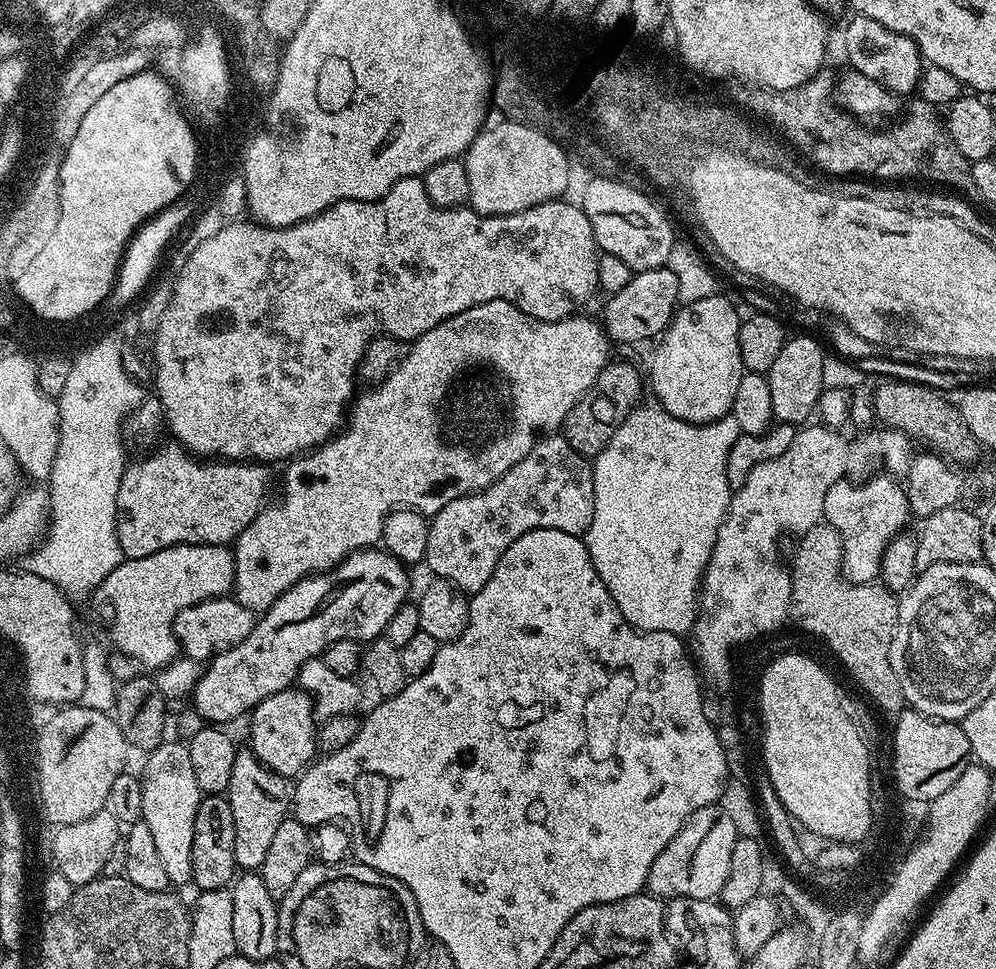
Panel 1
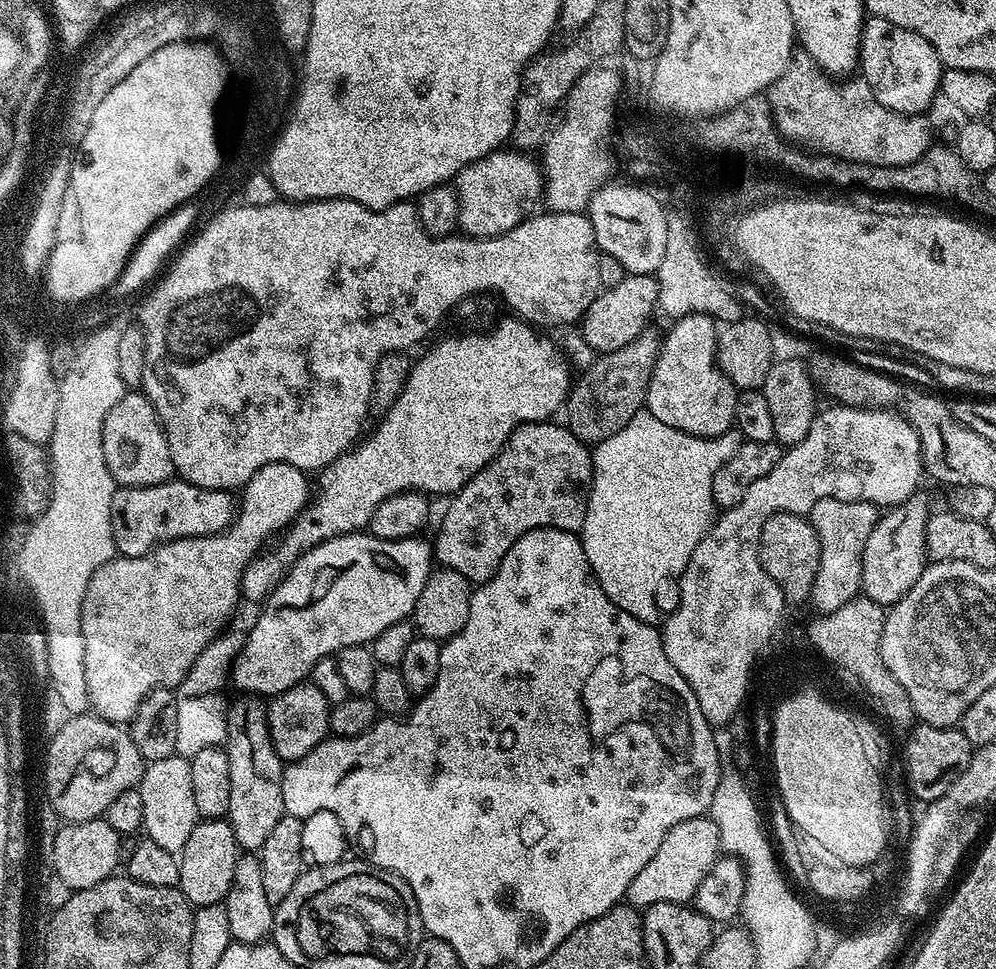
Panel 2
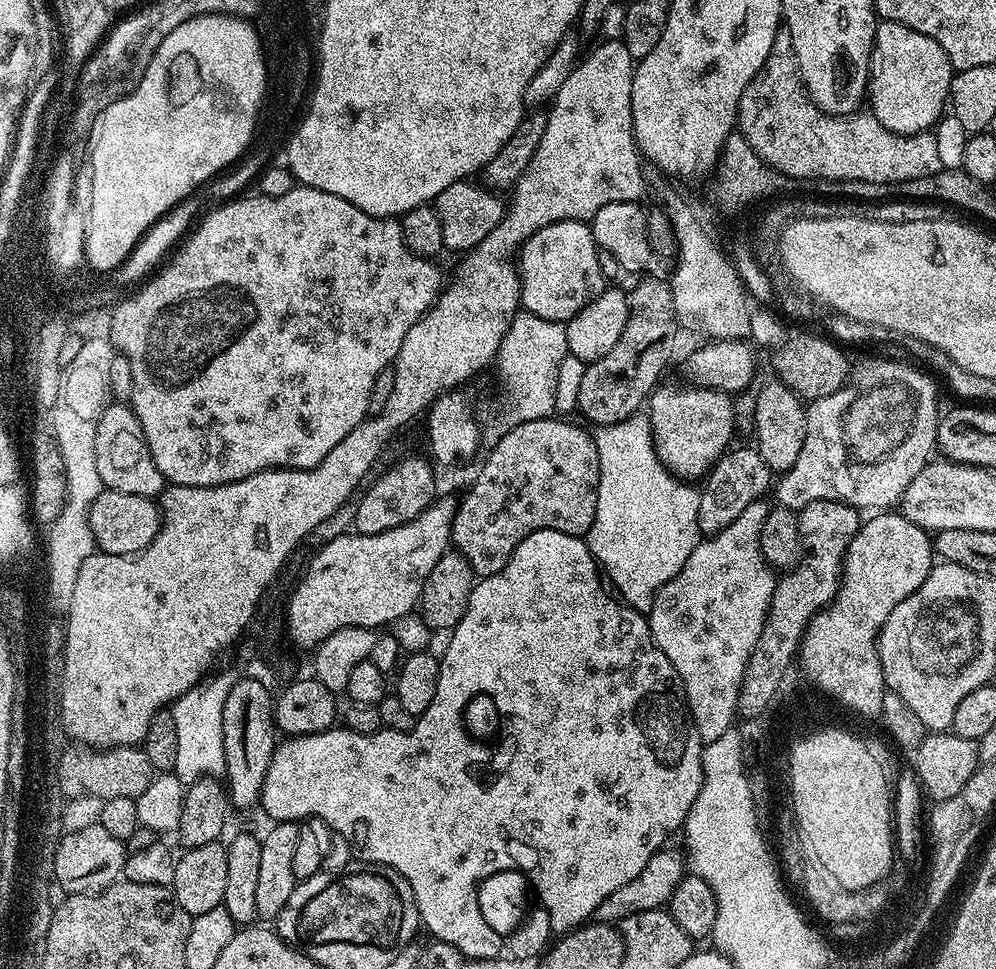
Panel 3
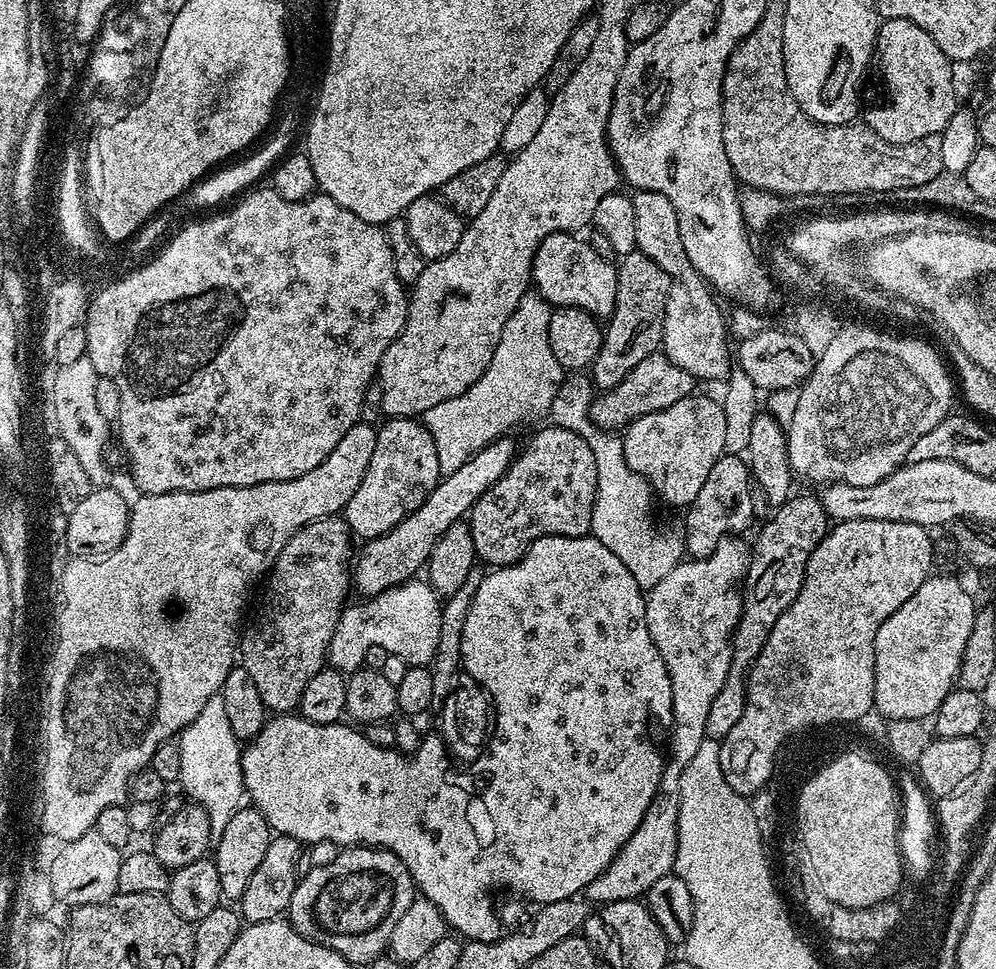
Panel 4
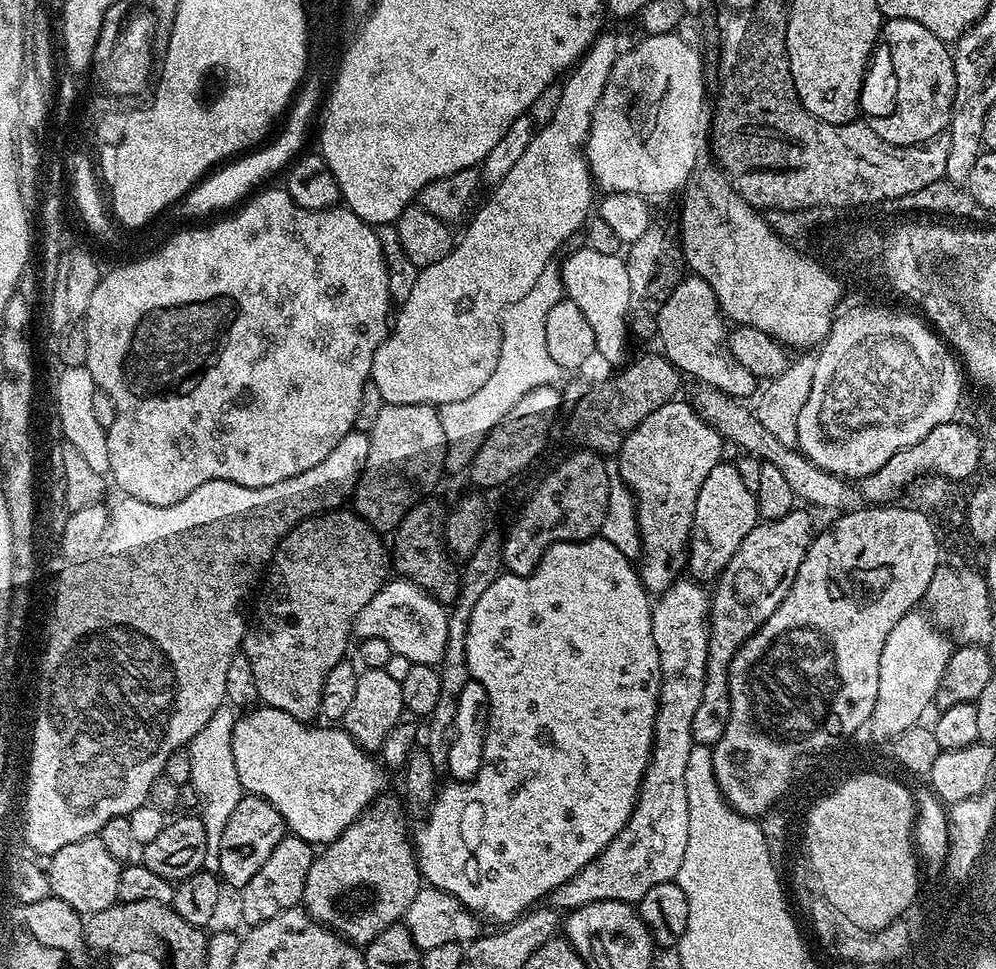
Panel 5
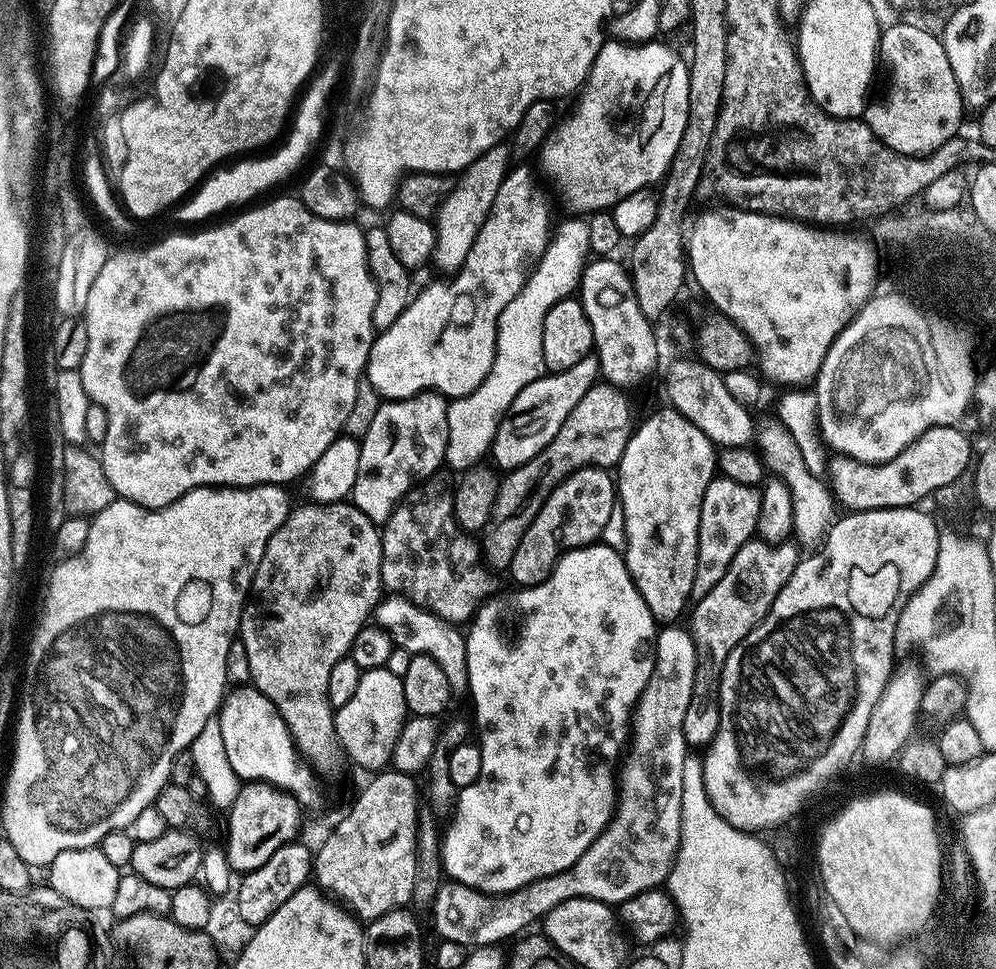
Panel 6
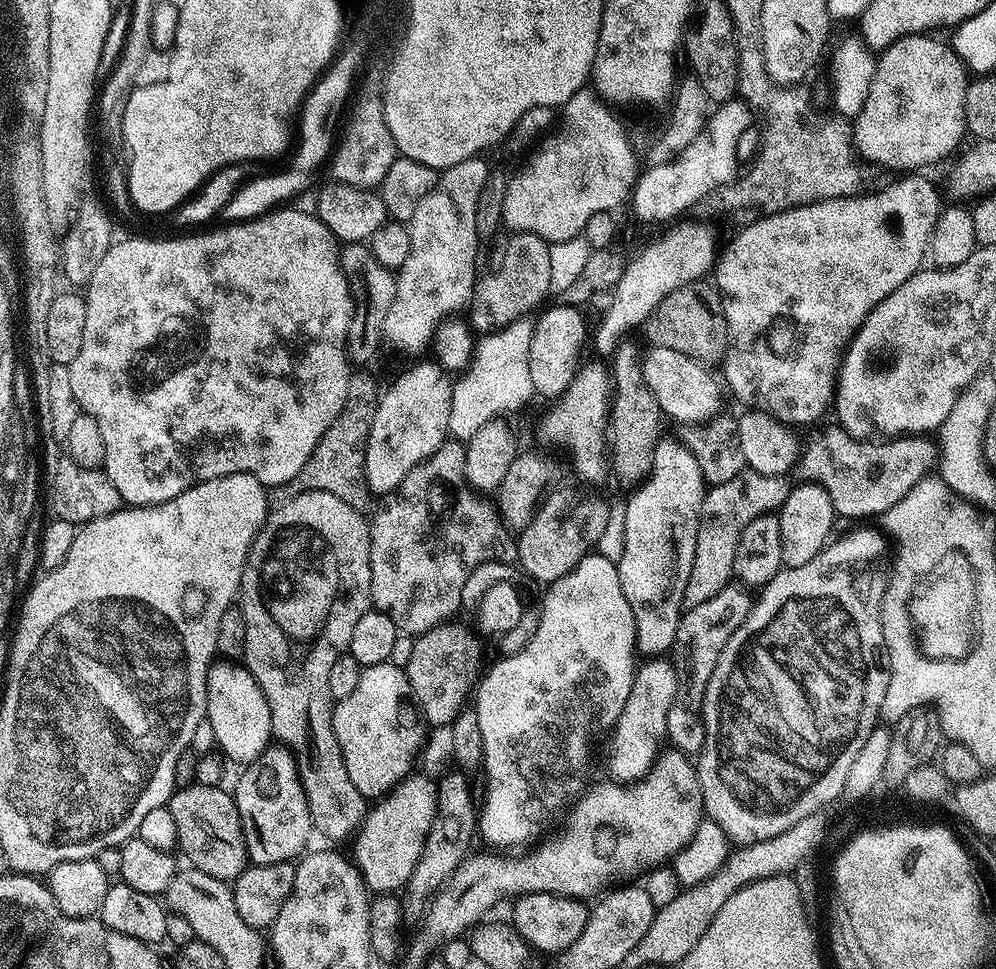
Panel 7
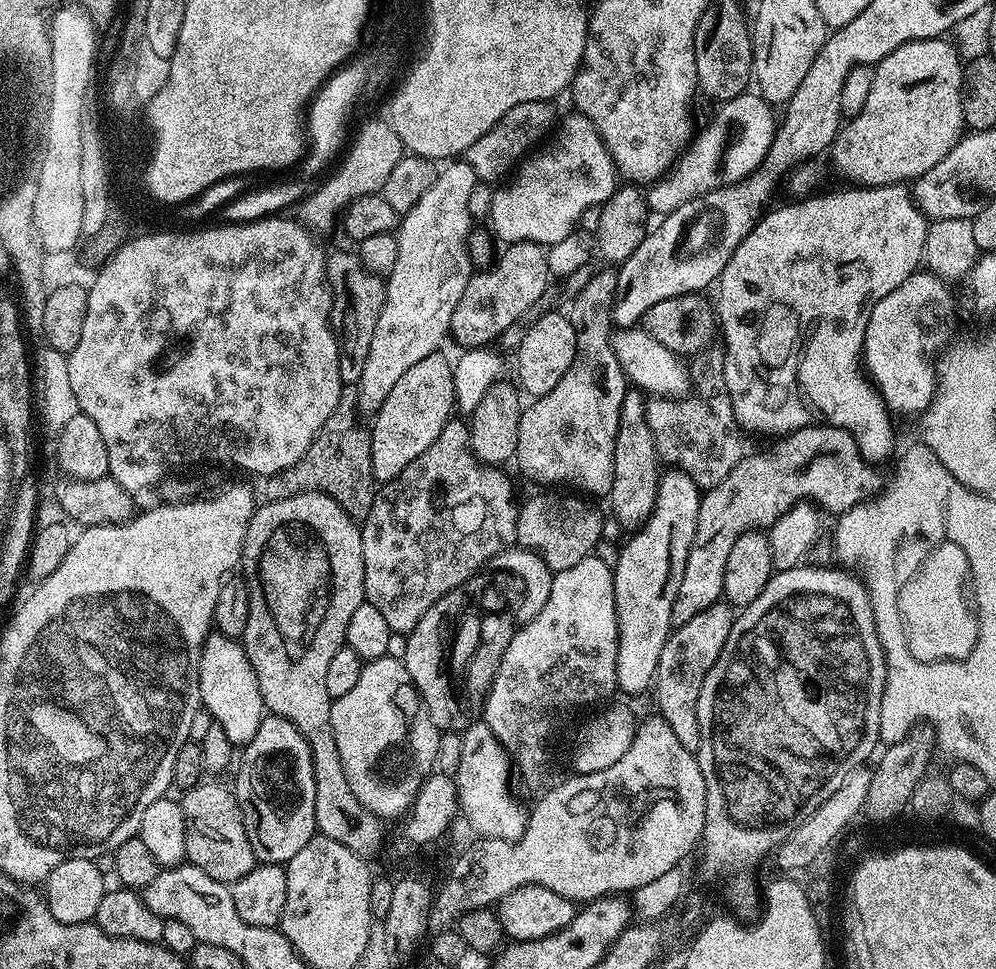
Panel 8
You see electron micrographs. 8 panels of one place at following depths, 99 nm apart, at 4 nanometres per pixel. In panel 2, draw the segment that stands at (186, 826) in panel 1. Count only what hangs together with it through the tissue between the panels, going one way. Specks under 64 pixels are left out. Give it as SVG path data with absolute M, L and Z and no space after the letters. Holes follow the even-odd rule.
M177 754L170 758L151 761L144 769L138 789L142 796L142 828L147 839L158 842L162 850L178 854L186 846L190 830L194 830L194 826L201 819L198 806L194 802L189 757Z

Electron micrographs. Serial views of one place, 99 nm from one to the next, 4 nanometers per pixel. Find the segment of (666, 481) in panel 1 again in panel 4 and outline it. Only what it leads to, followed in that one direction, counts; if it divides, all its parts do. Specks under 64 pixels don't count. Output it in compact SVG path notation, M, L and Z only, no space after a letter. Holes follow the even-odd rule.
M568 374L560 383L554 402L548 407L547 415L557 428L578 432L594 450L594 466L598 466L598 490L592 515L591 535L602 542L634 574L641 589L650 590L674 570L685 559L684 537L679 531L663 532L652 521L654 489L645 477L631 468L624 457L623 439L615 431L597 428L588 414L594 399L594 384L587 375Z

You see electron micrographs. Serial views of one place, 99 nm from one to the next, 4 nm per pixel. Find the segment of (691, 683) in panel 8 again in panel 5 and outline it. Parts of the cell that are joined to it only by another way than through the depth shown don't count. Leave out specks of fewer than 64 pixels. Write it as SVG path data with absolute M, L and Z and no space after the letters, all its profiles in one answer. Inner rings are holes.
M800 510L777 520L757 523L756 528L742 538L742 546L738 546L734 558L730 558L723 574L715 581L716 592L714 588L708 605L708 657L702 702L698 702L698 710L694 710L692 723L695 743L715 746L722 738L730 718L728 671L732 656L767 622L770 614L778 610L798 574L798 566L802 566L813 535L811 514Z

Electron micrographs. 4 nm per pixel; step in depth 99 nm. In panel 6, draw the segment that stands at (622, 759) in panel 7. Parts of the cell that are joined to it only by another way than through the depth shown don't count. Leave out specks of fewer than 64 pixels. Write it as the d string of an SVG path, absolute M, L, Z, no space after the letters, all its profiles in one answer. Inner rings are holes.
M664 626L656 634L656 661L650 682L642 690L640 700L634 709L634 719L630 725L630 743L626 755L618 768L618 799L612 821L604 833L570 866L561 872L538 878L525 888L503 894L479 892L465 884L441 883L438 894L432 900L430 915L440 940L458 942L465 946L486 948L499 945L499 940L511 941L532 923L543 921L545 914L554 910L570 898L590 898L600 900L609 906L619 906L625 900L634 898L652 888L660 888L665 883L676 861L676 851L680 848L680 815L682 814L682 766L686 755L686 745L682 734L682 718L686 718L686 706L690 706L690 694L694 686L694 666L696 655L691 631L687 627Z

